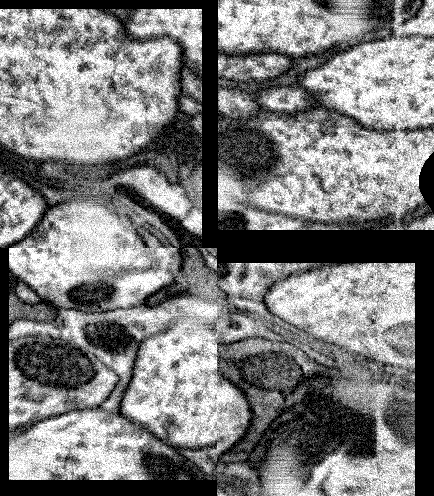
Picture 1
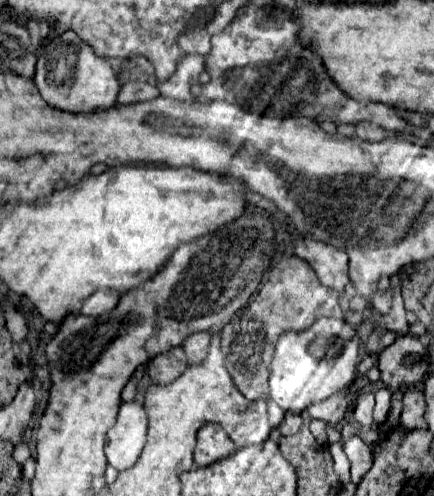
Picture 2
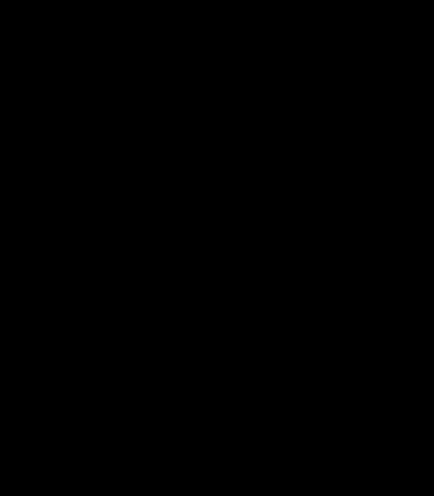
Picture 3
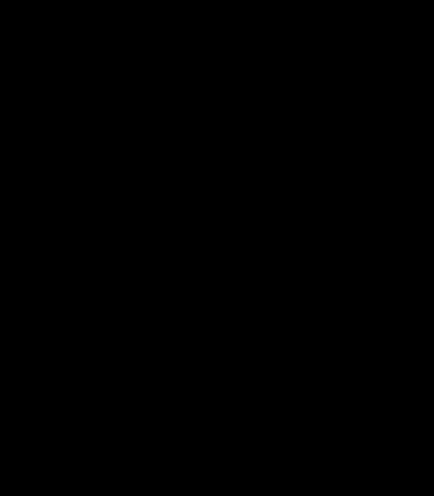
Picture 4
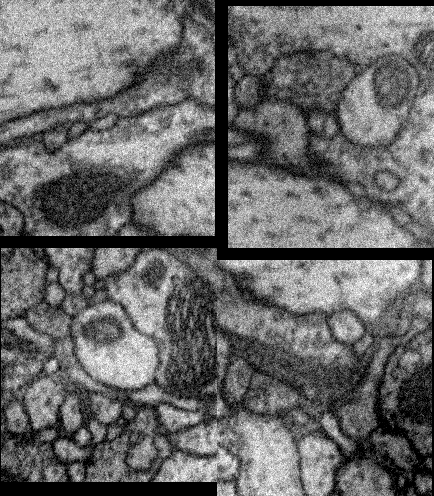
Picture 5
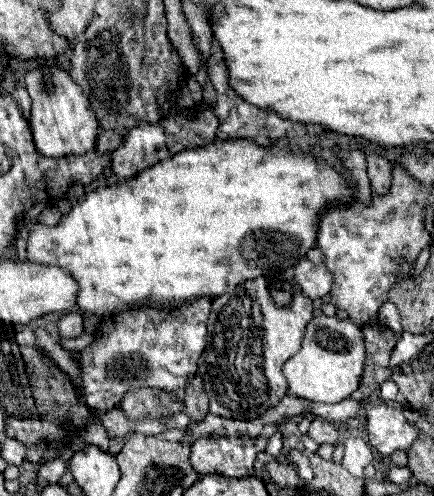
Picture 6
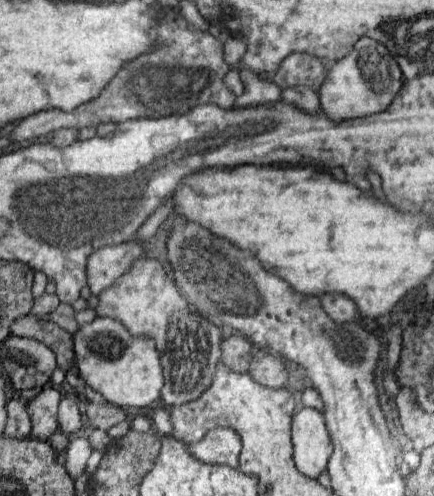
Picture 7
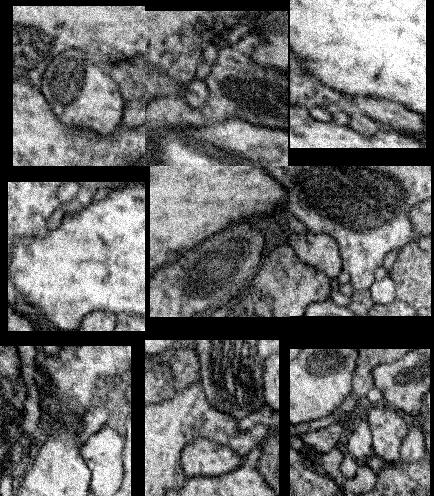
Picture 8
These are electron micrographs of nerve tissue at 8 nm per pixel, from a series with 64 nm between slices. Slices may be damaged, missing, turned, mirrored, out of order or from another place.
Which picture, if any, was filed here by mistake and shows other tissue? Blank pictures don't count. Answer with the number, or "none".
1

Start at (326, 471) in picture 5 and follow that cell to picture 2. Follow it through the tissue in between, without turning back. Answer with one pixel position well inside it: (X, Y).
(124, 444)

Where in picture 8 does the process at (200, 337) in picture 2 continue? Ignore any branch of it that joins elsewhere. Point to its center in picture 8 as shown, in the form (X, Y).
(185, 366)

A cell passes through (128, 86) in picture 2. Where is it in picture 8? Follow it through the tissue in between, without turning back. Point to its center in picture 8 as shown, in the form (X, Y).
(136, 114)

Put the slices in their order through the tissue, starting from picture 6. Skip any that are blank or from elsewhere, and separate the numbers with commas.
6, 5, 8, 7, 2

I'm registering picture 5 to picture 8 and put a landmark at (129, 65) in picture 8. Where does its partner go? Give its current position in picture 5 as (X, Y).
(327, 66)

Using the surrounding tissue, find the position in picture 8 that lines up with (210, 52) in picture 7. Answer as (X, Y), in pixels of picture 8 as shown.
(221, 62)

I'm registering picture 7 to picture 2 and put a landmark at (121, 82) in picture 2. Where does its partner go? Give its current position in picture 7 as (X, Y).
(312, 82)

